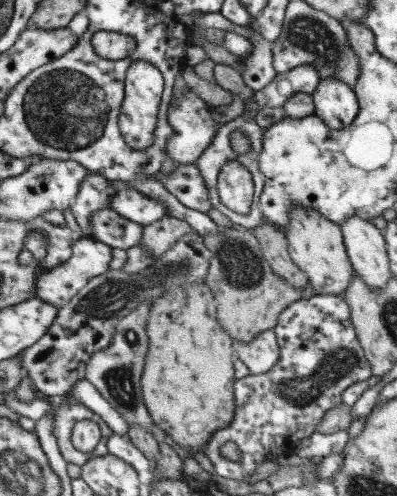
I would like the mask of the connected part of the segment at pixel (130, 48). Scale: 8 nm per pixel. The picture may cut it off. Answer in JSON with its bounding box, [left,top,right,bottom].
[91,32,135,62]

